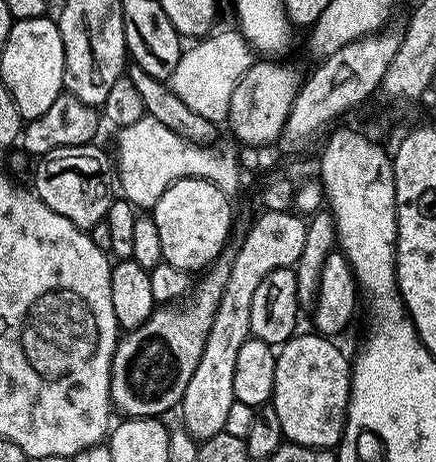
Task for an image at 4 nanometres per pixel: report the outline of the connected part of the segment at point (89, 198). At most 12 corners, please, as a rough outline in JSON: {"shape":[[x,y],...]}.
{"shape":[[101,154],[42,157],[31,186],[51,212],[89,232],[115,200]]}

